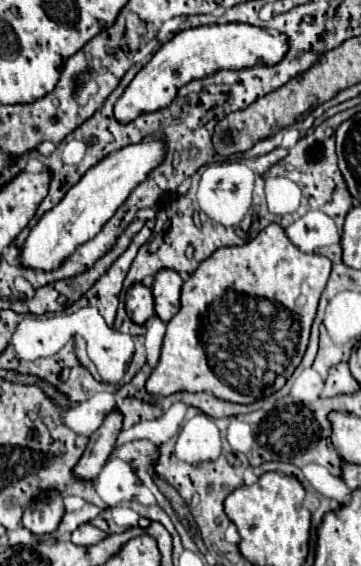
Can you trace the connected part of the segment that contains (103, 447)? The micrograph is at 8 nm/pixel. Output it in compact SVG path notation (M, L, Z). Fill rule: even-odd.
M113 410L111 414L107 414L103 426L95 430L95 434L89 438L89 444L75 466L75 478L83 478L91 482L99 476L99 472L103 470L107 458L115 448L115 440L121 432L121 424L123 424L121 412Z

